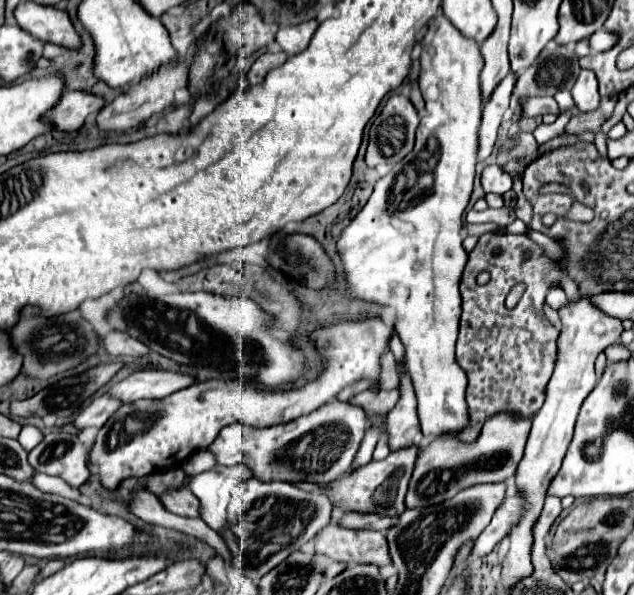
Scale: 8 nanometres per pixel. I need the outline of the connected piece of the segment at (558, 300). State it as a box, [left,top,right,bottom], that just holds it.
[547,288,567,312]

